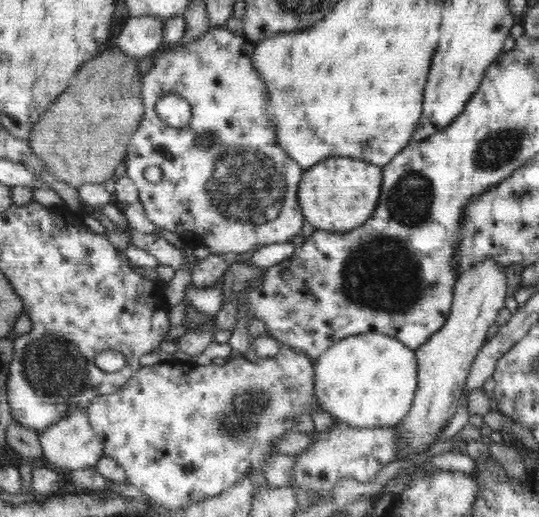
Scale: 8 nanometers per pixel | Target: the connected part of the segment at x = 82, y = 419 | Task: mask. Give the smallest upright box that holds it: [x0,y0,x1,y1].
[39,408,105,472]

